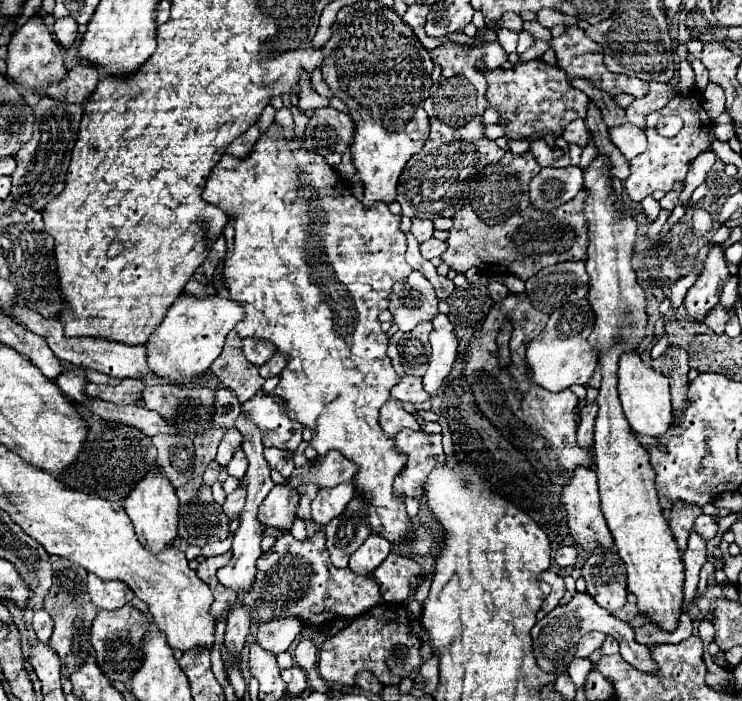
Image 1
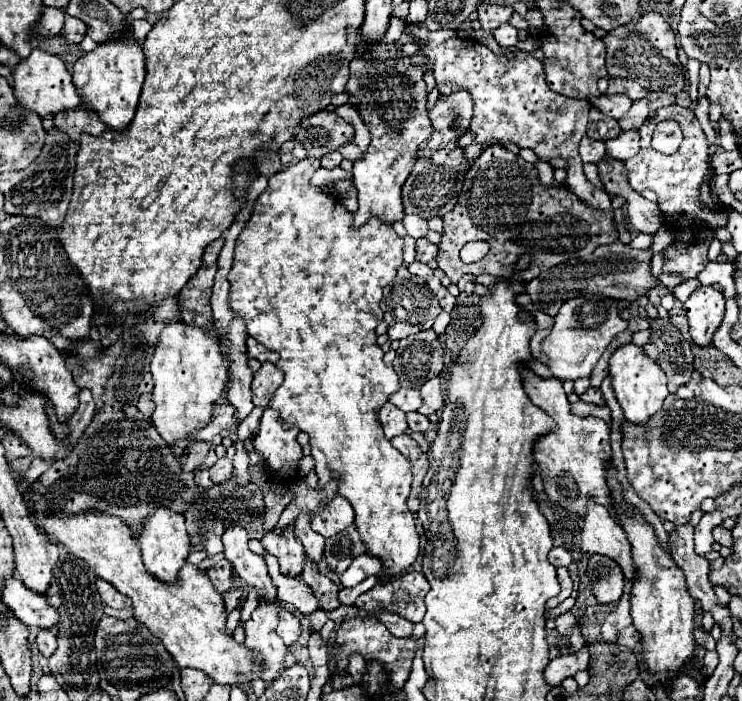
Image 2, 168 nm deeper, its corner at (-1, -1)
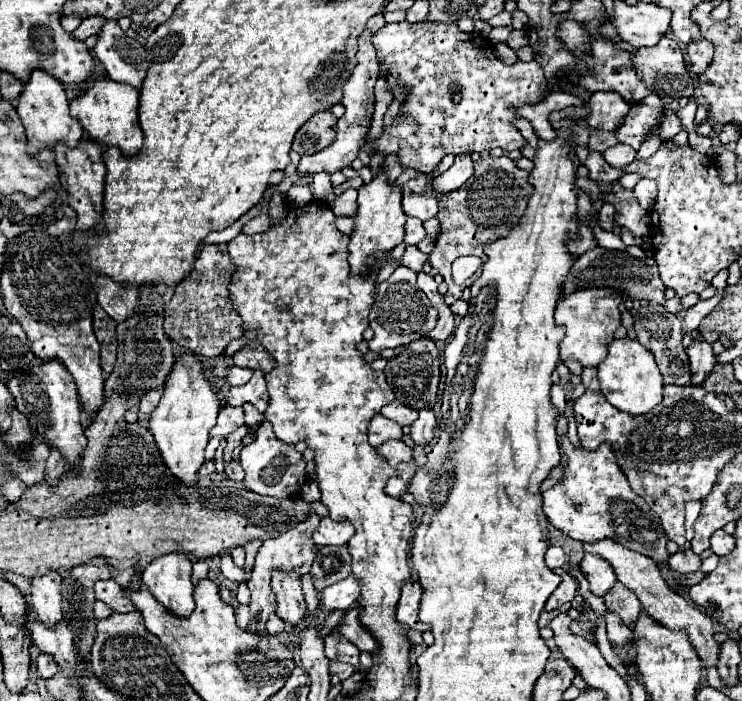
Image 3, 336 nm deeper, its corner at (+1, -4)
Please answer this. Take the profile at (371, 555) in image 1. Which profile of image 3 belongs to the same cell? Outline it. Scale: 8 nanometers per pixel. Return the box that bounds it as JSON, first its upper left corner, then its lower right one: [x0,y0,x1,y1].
[319,576,361,612]

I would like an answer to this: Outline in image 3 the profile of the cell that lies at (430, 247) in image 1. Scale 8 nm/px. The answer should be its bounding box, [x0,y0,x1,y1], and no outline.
[401,246,427,272]

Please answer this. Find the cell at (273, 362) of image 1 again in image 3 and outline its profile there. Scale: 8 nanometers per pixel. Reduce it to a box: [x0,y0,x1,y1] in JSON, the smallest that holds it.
[227,370,269,412]

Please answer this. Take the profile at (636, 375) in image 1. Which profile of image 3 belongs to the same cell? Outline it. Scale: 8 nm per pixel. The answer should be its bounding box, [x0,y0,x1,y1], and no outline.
[599,338,663,414]

